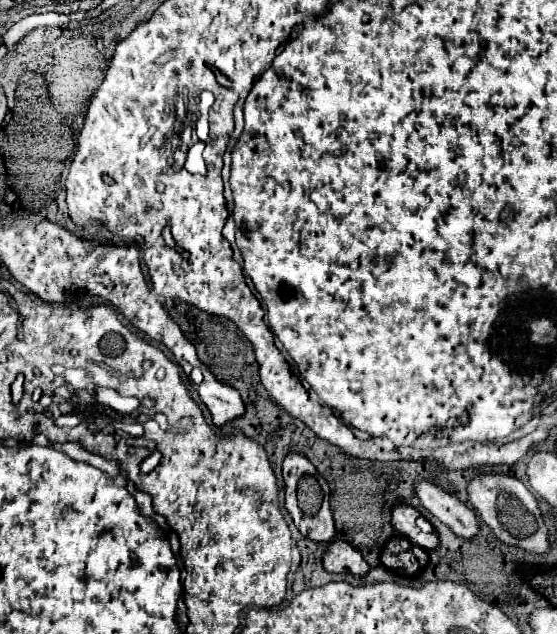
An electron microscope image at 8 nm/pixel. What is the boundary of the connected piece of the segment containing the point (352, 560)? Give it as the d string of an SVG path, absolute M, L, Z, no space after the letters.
M334 539L328 543L322 563L328 573L352 571L356 575L364 575L368 571L368 563L364 561L362 553L358 553L358 549L354 549L348 541L342 539Z

